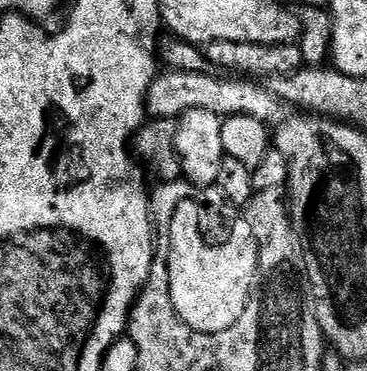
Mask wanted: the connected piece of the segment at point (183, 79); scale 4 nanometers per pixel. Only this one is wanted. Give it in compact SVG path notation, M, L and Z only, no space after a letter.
M164 70L157 75L156 79L152 81L152 85L150 86L150 90L148 91L147 96L144 98L144 107L146 109L147 115L149 117L155 118L157 120L176 120L177 118L184 115L184 113L189 112L190 110L210 110L210 114L214 114L218 117L226 117L226 116L237 116L238 114L246 114L250 118L258 118L261 120L263 124L272 126L277 122L285 119L286 116L286 108L285 105L281 104L278 98L274 98L274 94L270 94L267 90L267 87L258 85L259 83L248 81L244 78L222 78L226 80L219 80L218 77L212 76L216 74L209 74L208 72L173 72L171 70Z

